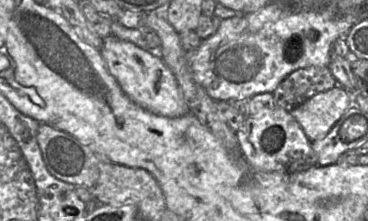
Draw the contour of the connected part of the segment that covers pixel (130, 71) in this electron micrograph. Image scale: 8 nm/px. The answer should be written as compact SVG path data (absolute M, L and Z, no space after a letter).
M111 34L103 38L100 53L107 70L124 93L142 108L165 117L179 117L190 112L173 73L163 60L149 49L141 48Z

